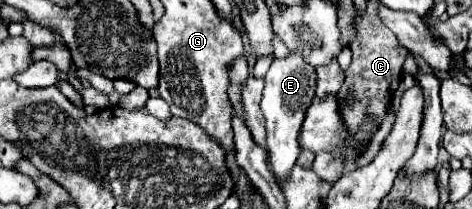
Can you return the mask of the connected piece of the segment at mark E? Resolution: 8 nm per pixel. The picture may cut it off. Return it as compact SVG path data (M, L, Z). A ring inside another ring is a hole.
M289 53L285 59L275 59L264 77L265 87L262 93L260 107L267 119L267 153L269 165L275 181L281 185L291 177L295 161L301 153L299 147L299 129L305 119L305 109L315 97L315 71L309 63L303 61L299 53Z

